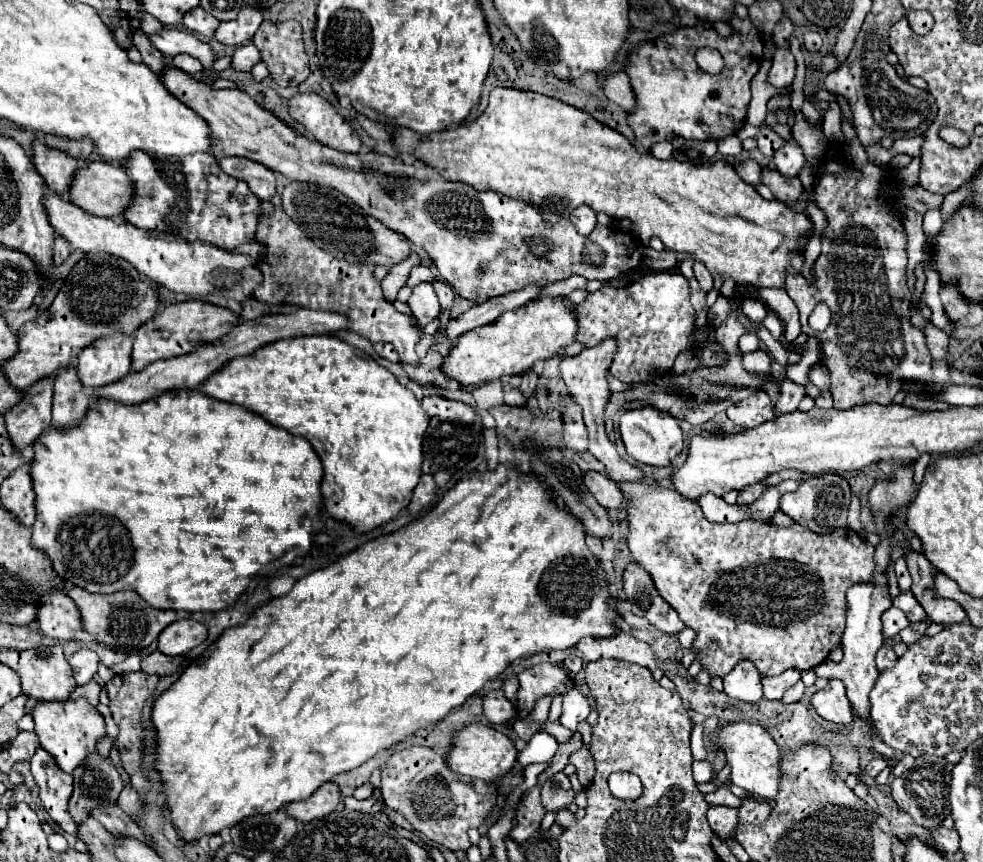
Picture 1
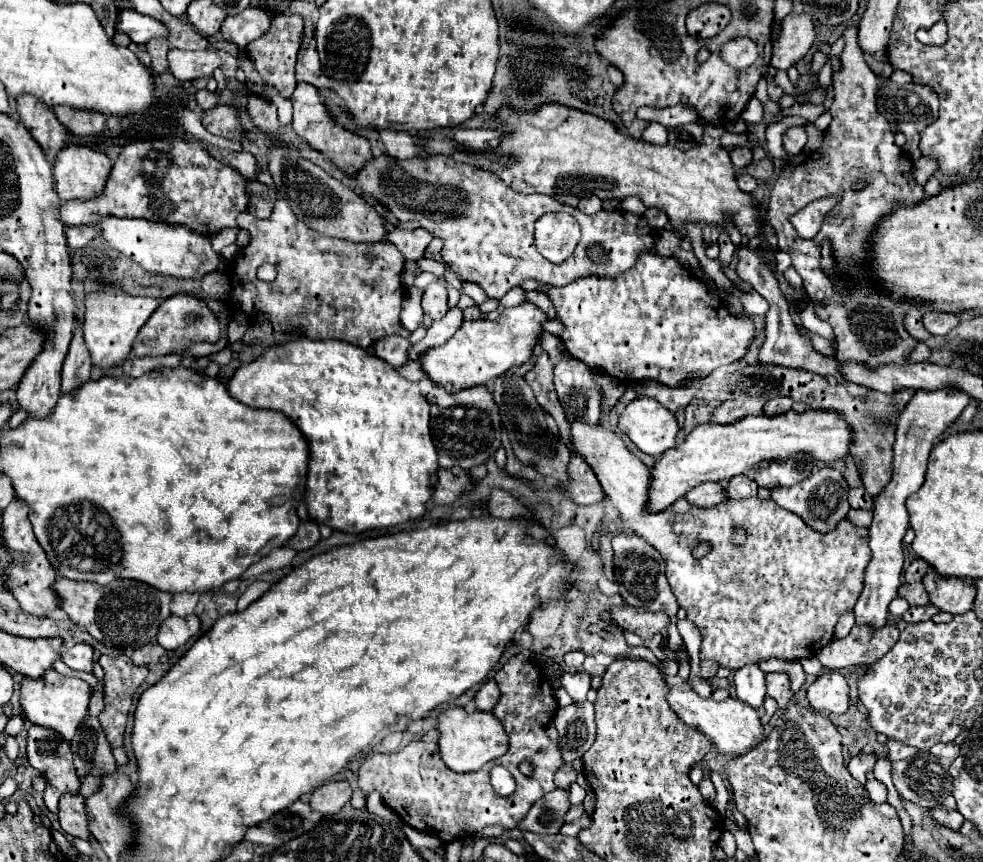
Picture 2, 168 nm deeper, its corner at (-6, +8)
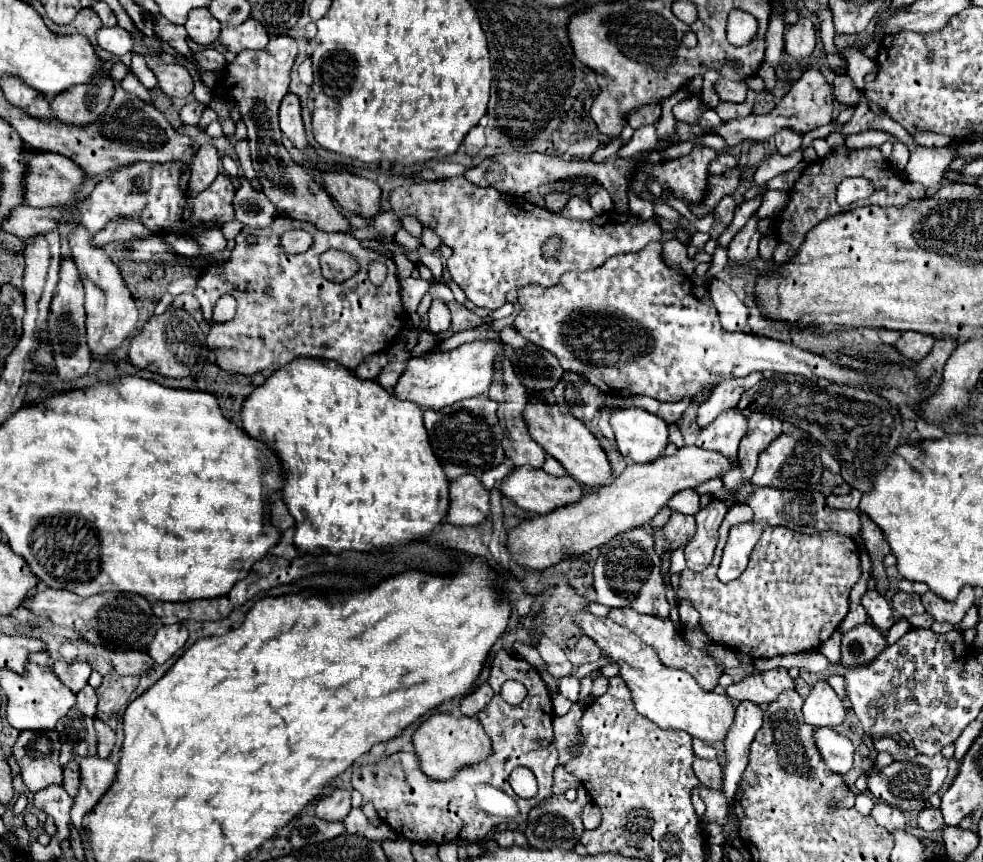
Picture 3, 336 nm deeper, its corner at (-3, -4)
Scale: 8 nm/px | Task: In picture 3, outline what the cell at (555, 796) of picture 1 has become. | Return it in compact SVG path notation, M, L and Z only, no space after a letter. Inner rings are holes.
M556 766L554 768L554 794L564 794L568 788L578 788L580 780L576 780L576 776L568 774L564 770L564 766Z

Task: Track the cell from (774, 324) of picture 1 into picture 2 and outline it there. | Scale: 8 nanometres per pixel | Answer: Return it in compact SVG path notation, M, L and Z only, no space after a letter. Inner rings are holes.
M755 290L747 292L741 302L743 302L743 308L747 314L761 314L763 316L769 310L769 302L761 294L757 294Z

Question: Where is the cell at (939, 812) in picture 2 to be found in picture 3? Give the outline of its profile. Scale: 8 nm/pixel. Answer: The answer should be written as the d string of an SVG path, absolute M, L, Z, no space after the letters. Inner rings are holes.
M924 808L920 814L918 814L918 826L926 832L934 832L934 830L942 830L944 828L944 820L942 820L942 814L938 808Z

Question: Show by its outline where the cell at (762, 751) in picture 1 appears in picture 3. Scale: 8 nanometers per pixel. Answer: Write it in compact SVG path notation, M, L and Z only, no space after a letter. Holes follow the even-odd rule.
M582 610L572 616L572 620L582 628L586 636L590 636L600 648L602 656L608 656L612 662L620 666L618 676L622 676L632 692L634 708L658 724L660 728L676 728L684 730L694 738L702 738L708 744L722 742L730 724L734 722L734 704L728 696L702 690L688 672L678 668L668 668L660 662L656 652L644 644L634 632L622 628L610 618L600 618Z

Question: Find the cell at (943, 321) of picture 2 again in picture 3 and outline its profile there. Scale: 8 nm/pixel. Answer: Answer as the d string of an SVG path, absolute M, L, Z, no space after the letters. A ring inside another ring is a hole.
M904 332L900 340L894 344L894 348L908 360L922 360L934 346L934 338L918 332Z

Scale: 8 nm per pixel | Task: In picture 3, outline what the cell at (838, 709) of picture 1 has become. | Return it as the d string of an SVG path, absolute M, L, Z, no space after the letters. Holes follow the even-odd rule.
M820 680L816 682L808 698L804 700L802 714L804 714L804 722L808 722L810 726L816 726L816 728L830 726L832 728L844 722L846 710L844 710L842 700L828 686L828 682Z

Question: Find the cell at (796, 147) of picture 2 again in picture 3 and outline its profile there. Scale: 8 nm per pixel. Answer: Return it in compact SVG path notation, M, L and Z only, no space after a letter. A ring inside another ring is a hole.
M782 128L780 132L776 132L774 140L776 140L778 152L784 154L784 156L800 150L800 146L802 146L802 136L796 134L796 132L792 132L790 128Z

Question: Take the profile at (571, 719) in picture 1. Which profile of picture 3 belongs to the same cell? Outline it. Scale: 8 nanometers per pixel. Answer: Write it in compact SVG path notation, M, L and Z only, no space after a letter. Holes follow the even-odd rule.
M564 676L558 680L560 686L560 694L570 698L572 702L578 702L578 692L580 692L580 682L574 676Z

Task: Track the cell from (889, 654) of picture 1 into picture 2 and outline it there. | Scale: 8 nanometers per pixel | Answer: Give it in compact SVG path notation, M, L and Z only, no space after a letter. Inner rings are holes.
M855 624L847 638L833 638L831 644L817 652L817 660L829 670L843 670L855 664L875 664L895 646L899 630L891 624L881 630L871 630Z

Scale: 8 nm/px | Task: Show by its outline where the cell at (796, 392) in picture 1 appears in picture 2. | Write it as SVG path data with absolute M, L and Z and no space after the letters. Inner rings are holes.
M777 396L777 398L767 400L767 404L765 404L763 410L765 410L767 416L775 416L779 412L791 410L791 406L793 406L793 398L789 398L789 396Z

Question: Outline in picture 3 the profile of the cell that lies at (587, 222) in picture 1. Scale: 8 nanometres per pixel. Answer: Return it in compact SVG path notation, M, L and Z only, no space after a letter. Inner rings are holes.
M572 196L566 204L568 216L570 218L582 218L582 220L592 220L596 216L596 212L592 210L592 206L588 204L588 200L584 200L582 196Z

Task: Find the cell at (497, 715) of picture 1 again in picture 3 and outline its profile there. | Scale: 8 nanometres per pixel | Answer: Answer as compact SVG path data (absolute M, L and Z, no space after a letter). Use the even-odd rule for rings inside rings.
M480 684L474 692L470 692L468 696L462 698L460 702L460 710L466 716L474 716L478 714L488 702L492 700L492 688L488 684Z

